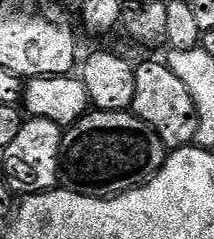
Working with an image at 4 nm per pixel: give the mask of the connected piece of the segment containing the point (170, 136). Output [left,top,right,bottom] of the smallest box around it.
[130,60,197,150]

